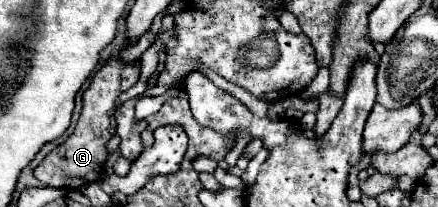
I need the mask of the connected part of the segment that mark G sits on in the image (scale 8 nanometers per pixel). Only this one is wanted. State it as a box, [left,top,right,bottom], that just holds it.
[33,56,139,188]

